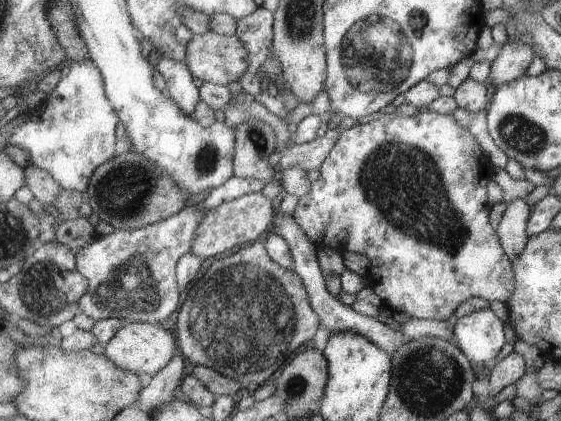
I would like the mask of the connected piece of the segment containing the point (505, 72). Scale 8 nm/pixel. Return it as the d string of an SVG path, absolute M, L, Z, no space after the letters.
M527 43L505 44L492 62L489 86L492 91L525 76L536 54Z

